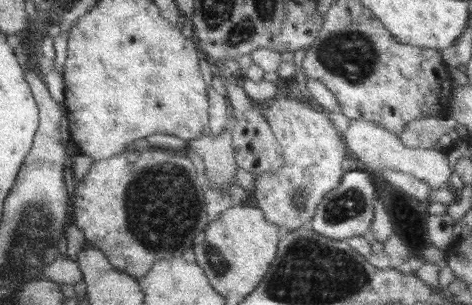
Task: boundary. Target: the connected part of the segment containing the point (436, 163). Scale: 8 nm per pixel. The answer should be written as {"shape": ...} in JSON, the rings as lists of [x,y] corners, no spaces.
{"shape":[[[348,118],[348,126],[340,133],[340,136],[348,149],[349,156],[352,155],[351,158],[355,161],[364,163],[368,169],[374,169],[374,171],[391,170],[410,174],[426,182],[432,190],[455,185],[451,181],[445,150],[406,147],[396,134],[390,133],[382,126],[364,118]]]}

